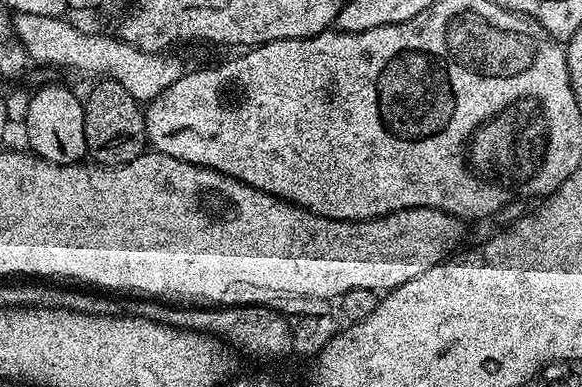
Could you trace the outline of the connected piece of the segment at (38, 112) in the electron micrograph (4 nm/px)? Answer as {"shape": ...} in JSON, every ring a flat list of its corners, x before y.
{"shape":[[45,86,42,90,33,90,30,107,27,108,25,120,29,147,32,153,39,158,45,158,48,162,54,162,57,166,75,166,86,157,87,136,85,135,85,108,82,99,76,98,65,86]]}

